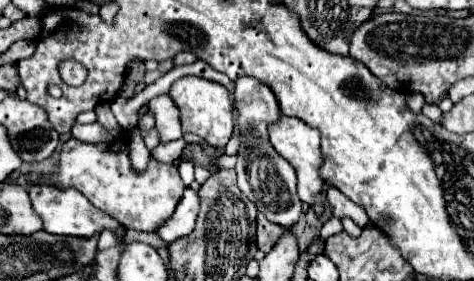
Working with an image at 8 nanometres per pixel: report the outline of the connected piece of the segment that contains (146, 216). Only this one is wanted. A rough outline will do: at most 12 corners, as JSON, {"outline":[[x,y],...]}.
{"outline":[[130,135],[68,139],[54,173],[28,185],[78,189],[126,229],[156,233],[184,193],[178,165],[130,163]]}

